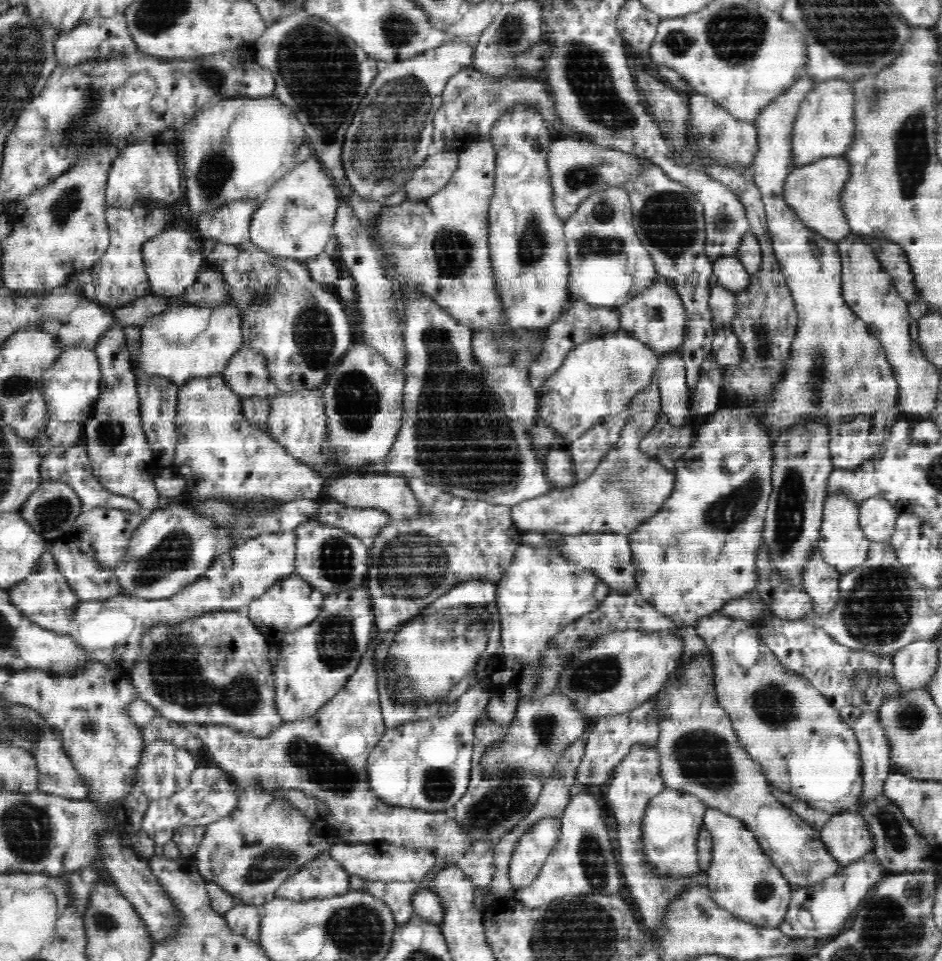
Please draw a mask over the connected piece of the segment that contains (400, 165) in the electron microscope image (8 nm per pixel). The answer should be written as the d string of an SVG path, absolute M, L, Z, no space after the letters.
M452 37L446 44L414 58L386 66L378 64L378 76L345 134L342 165L355 196L382 203L385 197L405 188L432 151L433 116L444 100L443 89L452 74L472 67L475 47Z

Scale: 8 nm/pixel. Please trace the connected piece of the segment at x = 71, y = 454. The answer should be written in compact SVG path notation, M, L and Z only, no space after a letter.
M75 445L72 446L72 448L54 448L52 451L49 451L48 454L44 455L44 460L42 460L42 464L40 464L42 480L62 481L69 484L74 489L74 492L77 492L77 495L81 498L84 509L88 511L94 508L108 508L132 512L133 514L144 512L144 509L136 503L133 498L116 495L106 490L98 480L98 477L93 475L88 458L86 446Z

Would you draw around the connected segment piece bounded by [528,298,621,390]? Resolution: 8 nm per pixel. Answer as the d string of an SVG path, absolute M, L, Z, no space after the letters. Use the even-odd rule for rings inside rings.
M572 298L571 307L547 330L542 344L542 352L528 366L531 388L540 390L547 378L554 375L562 367L568 353L587 340L598 338L606 333L621 330L617 311L611 307L595 307L584 299Z

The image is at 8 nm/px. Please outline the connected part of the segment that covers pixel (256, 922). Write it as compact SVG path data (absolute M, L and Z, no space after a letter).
M236 903L225 913L227 925L239 935L258 943L261 927L262 907L254 904Z

